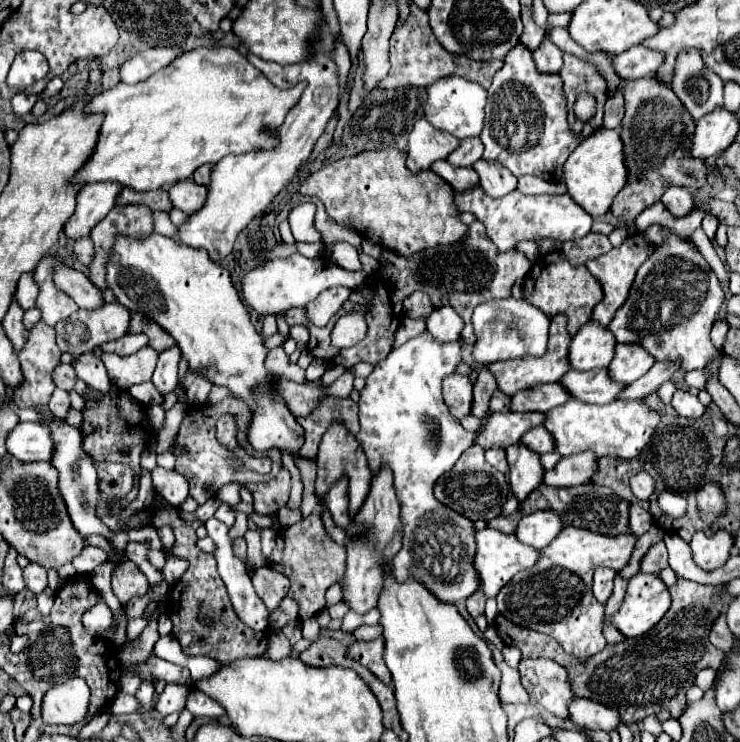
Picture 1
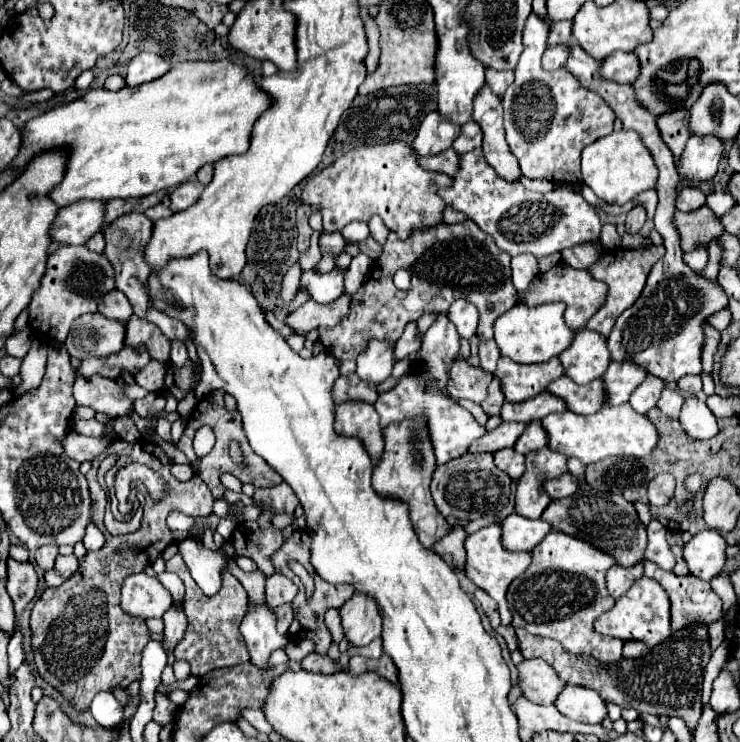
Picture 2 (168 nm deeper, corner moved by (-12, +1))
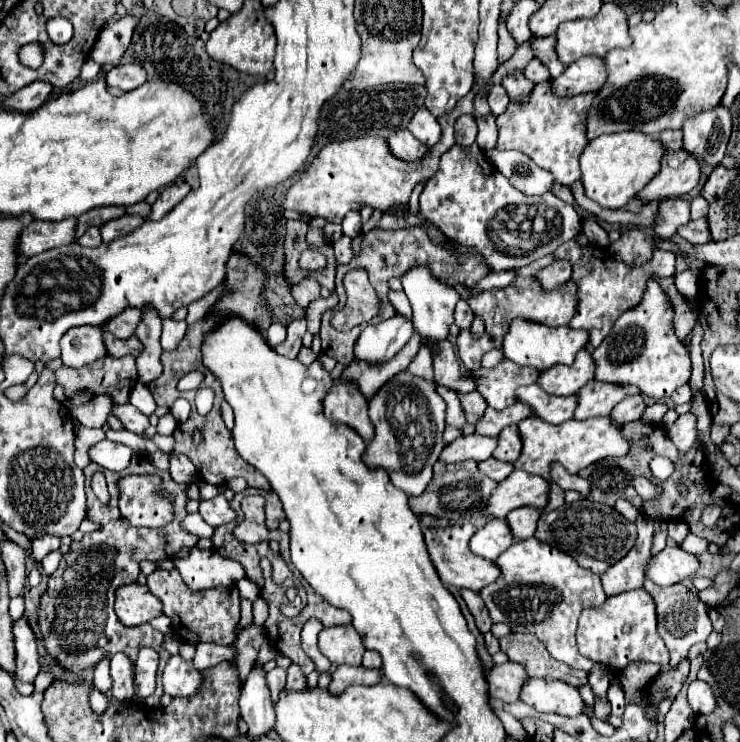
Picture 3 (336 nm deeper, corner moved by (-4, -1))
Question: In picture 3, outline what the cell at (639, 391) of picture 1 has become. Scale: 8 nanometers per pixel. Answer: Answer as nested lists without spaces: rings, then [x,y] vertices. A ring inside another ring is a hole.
[[[636,394],[636,396],[628,396],[620,404],[616,404],[616,410],[612,410],[610,416],[618,424],[626,424],[626,422],[632,422],[632,420],[640,420],[644,410],[646,410],[646,404],[644,404],[642,394]]]

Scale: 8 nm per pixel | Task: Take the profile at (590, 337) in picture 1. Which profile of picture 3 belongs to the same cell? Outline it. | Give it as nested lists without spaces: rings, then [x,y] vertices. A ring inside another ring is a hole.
[[[580,350],[572,366],[552,366],[552,370],[544,370],[538,378],[538,384],[550,394],[576,394],[584,382],[592,380],[592,354],[588,350]]]

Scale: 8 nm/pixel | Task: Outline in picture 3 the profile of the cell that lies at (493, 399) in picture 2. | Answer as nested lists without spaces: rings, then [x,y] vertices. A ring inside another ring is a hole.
[[[472,392],[472,394],[466,394],[466,396],[460,396],[460,402],[462,402],[462,408],[464,408],[466,418],[468,418],[470,424],[476,424],[478,418],[482,418],[484,410],[488,408],[488,404],[482,398],[480,392]]]

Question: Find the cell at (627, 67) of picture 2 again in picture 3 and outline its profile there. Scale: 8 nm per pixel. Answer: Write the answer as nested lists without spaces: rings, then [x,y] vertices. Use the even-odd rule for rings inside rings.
[[[584,56],[572,62],[566,72],[552,80],[552,88],[560,96],[574,96],[584,92],[600,90],[608,78],[608,70],[604,66],[604,58],[600,56]]]

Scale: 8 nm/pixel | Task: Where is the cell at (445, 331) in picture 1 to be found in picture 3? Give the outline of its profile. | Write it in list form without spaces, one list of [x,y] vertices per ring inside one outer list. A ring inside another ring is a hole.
[[[460,300],[460,302],[456,304],[456,310],[454,310],[454,324],[456,324],[458,328],[462,328],[462,330],[464,330],[464,328],[470,328],[472,318],[474,318],[474,314],[472,314],[472,310],[470,310],[468,302]]]

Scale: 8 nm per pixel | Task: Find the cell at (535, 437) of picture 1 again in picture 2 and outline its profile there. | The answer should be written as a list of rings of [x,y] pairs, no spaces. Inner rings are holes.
[[[530,422],[526,426],[526,430],[522,432],[522,436],[516,440],[514,450],[520,454],[528,454],[528,452],[536,452],[540,448],[546,446],[546,432],[542,428],[540,422]]]

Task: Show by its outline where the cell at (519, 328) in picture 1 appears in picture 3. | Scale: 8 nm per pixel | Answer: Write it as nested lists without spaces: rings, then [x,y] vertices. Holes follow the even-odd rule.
[[[518,318],[508,328],[508,334],[504,334],[502,350],[504,356],[516,362],[518,366],[532,366],[538,370],[546,370],[554,364],[572,364],[578,350],[586,348],[588,344],[588,332],[574,330],[570,326],[544,326],[542,322],[528,322]]]

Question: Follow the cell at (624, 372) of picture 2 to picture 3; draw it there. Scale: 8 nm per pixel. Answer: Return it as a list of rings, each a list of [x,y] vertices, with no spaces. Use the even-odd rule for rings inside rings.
[[[588,382],[578,390],[578,408],[574,412],[576,420],[586,420],[594,416],[608,416],[614,406],[630,394],[638,394],[636,386],[608,386],[608,382]]]

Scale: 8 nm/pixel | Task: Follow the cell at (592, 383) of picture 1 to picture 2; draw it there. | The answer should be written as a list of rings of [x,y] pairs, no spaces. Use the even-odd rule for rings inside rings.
[[[560,376],[546,388],[550,394],[562,398],[566,402],[566,408],[576,414],[594,414],[604,406],[604,388],[600,380],[594,380],[592,384],[572,384],[566,376]]]

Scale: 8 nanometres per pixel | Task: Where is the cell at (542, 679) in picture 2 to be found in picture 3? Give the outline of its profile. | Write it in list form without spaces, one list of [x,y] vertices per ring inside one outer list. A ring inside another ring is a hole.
[[[506,662],[488,670],[486,680],[490,698],[498,698],[502,702],[518,702],[520,686],[528,682],[528,672],[524,672],[524,666],[518,662]]]

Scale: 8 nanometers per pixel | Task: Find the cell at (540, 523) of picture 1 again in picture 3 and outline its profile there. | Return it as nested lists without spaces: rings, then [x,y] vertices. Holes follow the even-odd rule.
[[[490,518],[488,524],[476,530],[470,540],[472,552],[488,560],[496,560],[512,544],[512,532],[508,530],[508,522],[504,522],[504,518]]]

